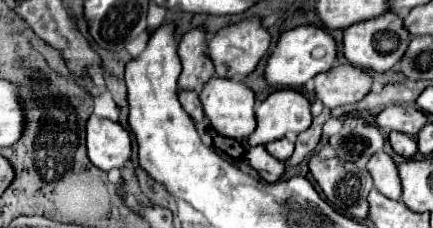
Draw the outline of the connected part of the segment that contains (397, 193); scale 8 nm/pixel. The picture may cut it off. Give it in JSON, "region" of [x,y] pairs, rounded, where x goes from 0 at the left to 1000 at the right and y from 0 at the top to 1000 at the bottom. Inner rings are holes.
{"region":[[[873,662],[859,680],[859,697],[850,706],[850,750],[864,785],[868,829],[891,855],[896,873],[924,873],[928,864],[928,811],[924,811],[924,776],[919,776],[919,732],[910,715],[910,697],[891,671],[891,662]]]}

